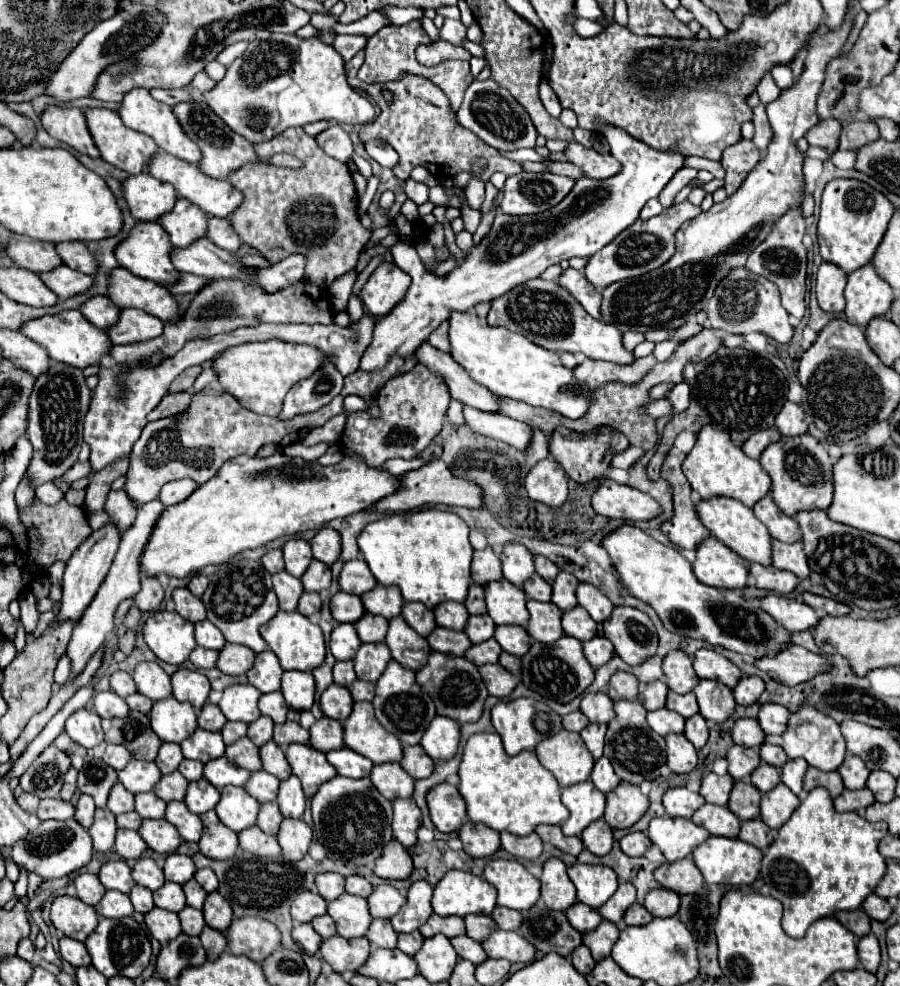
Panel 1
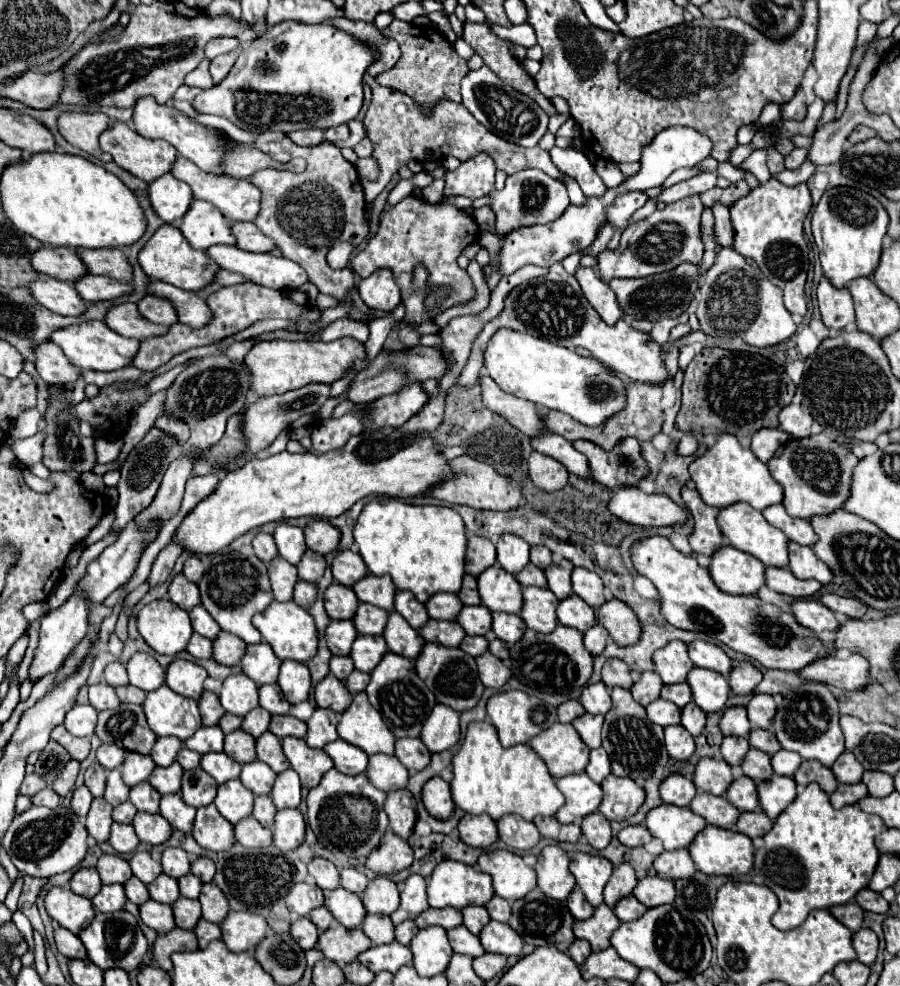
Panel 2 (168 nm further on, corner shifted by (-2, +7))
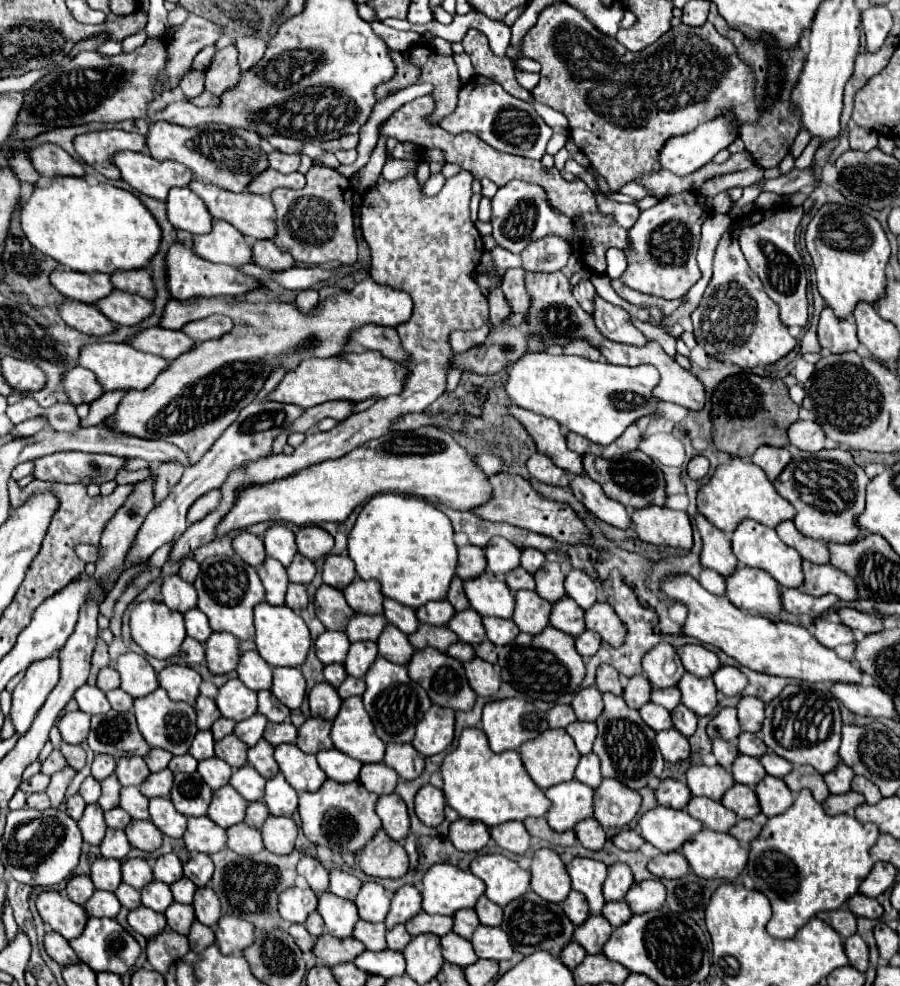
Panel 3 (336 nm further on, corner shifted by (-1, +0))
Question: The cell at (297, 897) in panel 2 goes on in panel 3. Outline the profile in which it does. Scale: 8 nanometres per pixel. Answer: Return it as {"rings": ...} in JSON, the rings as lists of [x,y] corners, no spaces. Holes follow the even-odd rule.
{"rings":[[[287,888],[279,896],[279,914],[283,920],[303,924],[305,918],[317,908],[317,896],[311,888]]]}

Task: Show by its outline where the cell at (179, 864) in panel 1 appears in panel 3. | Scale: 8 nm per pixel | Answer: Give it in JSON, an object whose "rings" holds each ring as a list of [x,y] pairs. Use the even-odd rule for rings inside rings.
{"rings":[[[175,854],[159,856],[155,866],[153,866],[153,876],[159,882],[173,884],[175,880],[179,880],[183,876],[183,864],[181,864],[181,860]]]}

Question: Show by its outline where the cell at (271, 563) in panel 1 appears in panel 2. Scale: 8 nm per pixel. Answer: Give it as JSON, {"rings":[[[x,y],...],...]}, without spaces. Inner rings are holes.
{"rings":[[[258,533],[258,535],[254,537],[254,541],[252,541],[252,547],[254,547],[256,557],[262,559],[264,563],[270,563],[270,561],[278,555],[274,537],[272,537],[272,535],[266,535],[266,533]]]}

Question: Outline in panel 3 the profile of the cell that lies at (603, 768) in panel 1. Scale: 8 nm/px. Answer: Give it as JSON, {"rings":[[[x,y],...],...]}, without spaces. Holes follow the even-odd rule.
{"rings":[[[593,752],[587,754],[587,756],[581,756],[579,766],[575,770],[575,778],[579,782],[591,786],[591,788],[597,788],[601,784],[603,776],[601,776],[601,770],[599,770],[599,758]]]}

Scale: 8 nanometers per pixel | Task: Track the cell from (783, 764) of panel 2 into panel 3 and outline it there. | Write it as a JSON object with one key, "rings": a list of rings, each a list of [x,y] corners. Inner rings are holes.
{"rings":[[[765,752],[761,758],[759,758],[759,762],[763,764],[763,768],[765,768],[765,772],[767,774],[771,774],[771,776],[777,776],[777,778],[783,778],[787,772],[791,772],[791,762],[787,762],[787,760],[783,760],[781,756],[777,756],[777,754],[771,754],[771,752]]]}

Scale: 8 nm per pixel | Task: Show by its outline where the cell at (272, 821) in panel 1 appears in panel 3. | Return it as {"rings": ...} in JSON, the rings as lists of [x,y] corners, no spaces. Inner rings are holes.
{"rings":[[[257,800],[257,802],[251,802],[247,806],[247,814],[245,814],[245,820],[243,822],[247,822],[251,828],[261,828],[267,816],[269,816],[267,806],[261,800]]]}

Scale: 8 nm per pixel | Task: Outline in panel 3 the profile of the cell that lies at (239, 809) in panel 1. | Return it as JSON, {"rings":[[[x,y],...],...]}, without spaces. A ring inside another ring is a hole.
{"rings":[[[227,784],[213,792],[213,800],[209,804],[207,816],[221,828],[229,828],[243,822],[245,808],[247,808],[247,800],[233,786]]]}

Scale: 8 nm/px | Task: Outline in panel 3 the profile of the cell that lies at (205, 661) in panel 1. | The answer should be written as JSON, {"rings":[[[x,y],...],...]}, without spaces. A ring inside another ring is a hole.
{"rings":[[[185,638],[179,650],[179,656],[187,662],[187,664],[199,664],[205,660],[205,646],[201,642],[197,642],[195,638]]]}

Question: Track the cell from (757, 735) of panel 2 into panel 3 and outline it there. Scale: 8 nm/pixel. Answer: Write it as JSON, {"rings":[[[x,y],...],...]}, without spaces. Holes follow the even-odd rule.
{"rings":[[[741,732],[739,738],[737,738],[737,748],[741,754],[747,754],[747,756],[753,756],[753,758],[759,758],[761,754],[767,752],[767,746],[763,744],[763,740],[757,736],[757,734],[751,734],[751,732]]]}

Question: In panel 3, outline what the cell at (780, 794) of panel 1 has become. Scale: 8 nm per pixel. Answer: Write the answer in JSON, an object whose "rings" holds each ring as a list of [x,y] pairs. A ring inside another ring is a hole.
{"rings":[[[765,776],[755,786],[755,794],[759,798],[761,812],[765,816],[781,814],[781,812],[785,812],[793,804],[791,790],[787,788],[787,784],[783,784],[781,778],[775,778],[775,776]]]}

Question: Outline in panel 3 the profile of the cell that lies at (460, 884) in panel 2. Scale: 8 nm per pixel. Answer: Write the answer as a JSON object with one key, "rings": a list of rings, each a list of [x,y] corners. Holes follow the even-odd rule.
{"rings":[[[447,862],[443,864],[433,864],[425,876],[423,876],[423,910],[429,914],[443,914],[443,916],[453,916],[453,912],[461,910],[461,908],[473,908],[477,898],[483,896],[485,892],[485,884],[471,872],[465,872],[461,868],[455,868]]]}

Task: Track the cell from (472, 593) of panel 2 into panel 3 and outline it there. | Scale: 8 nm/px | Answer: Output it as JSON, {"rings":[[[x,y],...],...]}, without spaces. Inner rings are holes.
{"rings":[[[457,576],[451,580],[451,586],[449,586],[449,592],[447,592],[447,600],[451,602],[451,606],[459,612],[459,610],[467,610],[469,608],[469,602],[467,602],[467,596],[463,592],[463,580],[459,580]]]}

